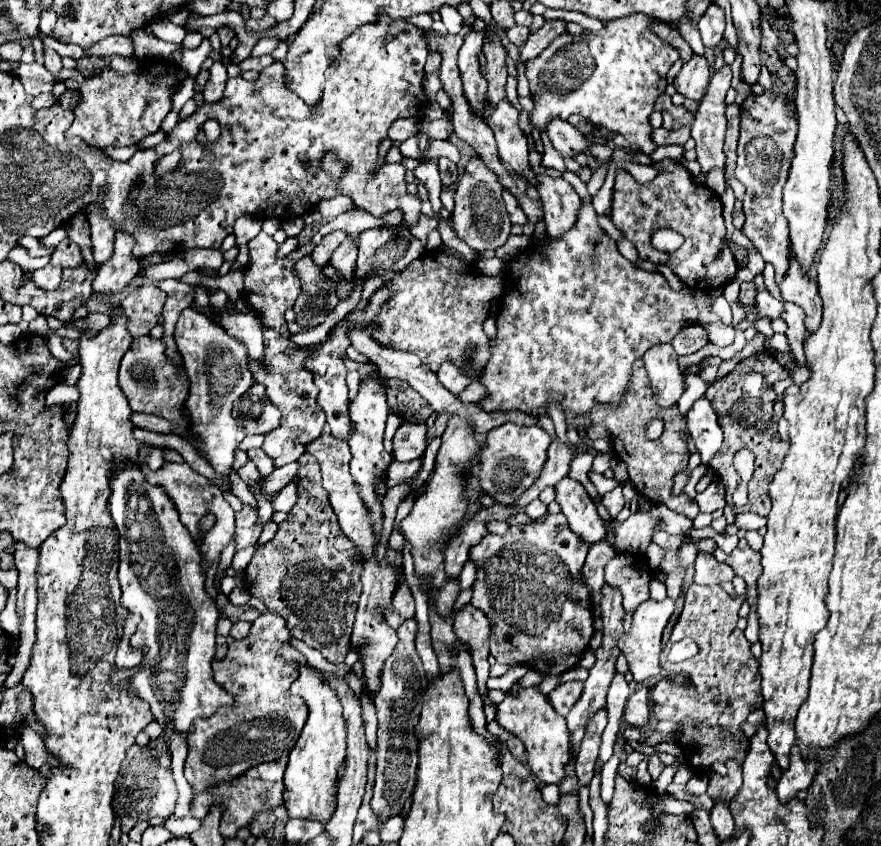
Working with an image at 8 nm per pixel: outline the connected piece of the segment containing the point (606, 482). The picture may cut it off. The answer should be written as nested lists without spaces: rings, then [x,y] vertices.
[[[591,472],[591,482],[595,484],[595,488],[597,488],[597,492],[603,496],[603,494],[607,494],[607,492],[611,492],[615,486],[617,486],[617,482],[613,480],[613,478],[603,478],[601,474],[595,474],[595,472]]]

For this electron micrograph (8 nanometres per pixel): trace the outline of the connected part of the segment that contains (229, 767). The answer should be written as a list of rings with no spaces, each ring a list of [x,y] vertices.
[[[261,614],[253,624],[251,632],[243,640],[235,640],[229,644],[229,650],[223,660],[213,660],[215,682],[225,688],[233,696],[231,706],[221,706],[211,718],[197,718],[189,730],[189,752],[185,758],[185,778],[195,788],[195,792],[203,792],[207,788],[219,786],[221,782],[231,782],[241,776],[255,764],[263,764],[269,760],[277,760],[283,754],[289,754],[299,738],[299,732],[307,720],[307,704],[299,696],[289,692],[291,674],[297,666],[305,666],[305,656],[295,650],[291,644],[291,632],[287,622],[279,614]]]

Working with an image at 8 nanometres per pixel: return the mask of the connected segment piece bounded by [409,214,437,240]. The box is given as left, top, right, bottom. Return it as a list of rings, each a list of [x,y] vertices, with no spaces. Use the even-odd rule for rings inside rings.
[[[419,214],[417,222],[415,222],[413,226],[409,226],[409,230],[411,230],[419,240],[427,240],[427,234],[429,234],[431,230],[435,230],[435,228],[437,228],[437,220],[435,220],[435,218],[429,218],[429,216],[423,216],[423,214]]]

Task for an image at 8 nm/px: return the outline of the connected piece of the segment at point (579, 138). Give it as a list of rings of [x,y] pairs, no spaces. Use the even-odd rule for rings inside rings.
[[[555,120],[555,124],[547,126],[547,136],[553,144],[553,148],[563,156],[563,158],[575,158],[577,154],[583,154],[589,150],[593,144],[587,140],[577,128],[573,128],[565,120]]]

